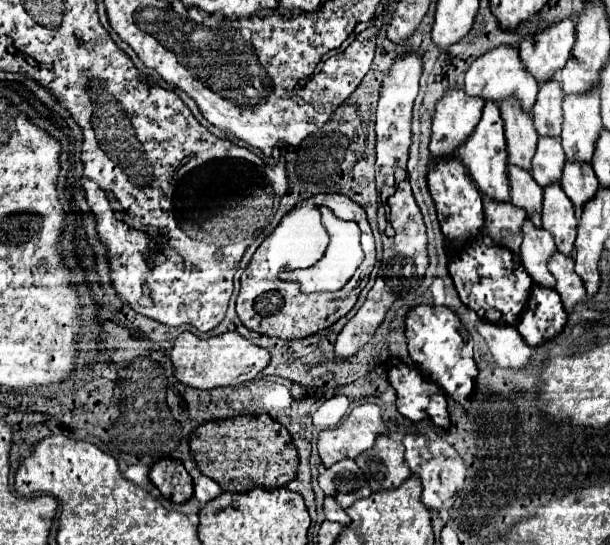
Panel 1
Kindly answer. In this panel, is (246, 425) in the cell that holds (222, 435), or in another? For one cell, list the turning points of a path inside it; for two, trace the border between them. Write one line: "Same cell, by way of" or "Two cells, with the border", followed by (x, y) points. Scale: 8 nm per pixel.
Same cell, by way of (233, 427)

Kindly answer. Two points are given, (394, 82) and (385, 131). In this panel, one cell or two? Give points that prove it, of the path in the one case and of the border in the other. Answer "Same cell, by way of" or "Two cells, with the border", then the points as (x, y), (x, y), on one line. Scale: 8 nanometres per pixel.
Same cell, by way of (383, 107)

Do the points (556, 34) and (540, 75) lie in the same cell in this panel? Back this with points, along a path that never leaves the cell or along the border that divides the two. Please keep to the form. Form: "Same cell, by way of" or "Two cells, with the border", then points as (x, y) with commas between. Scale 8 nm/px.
Same cell, by way of (541, 74)

